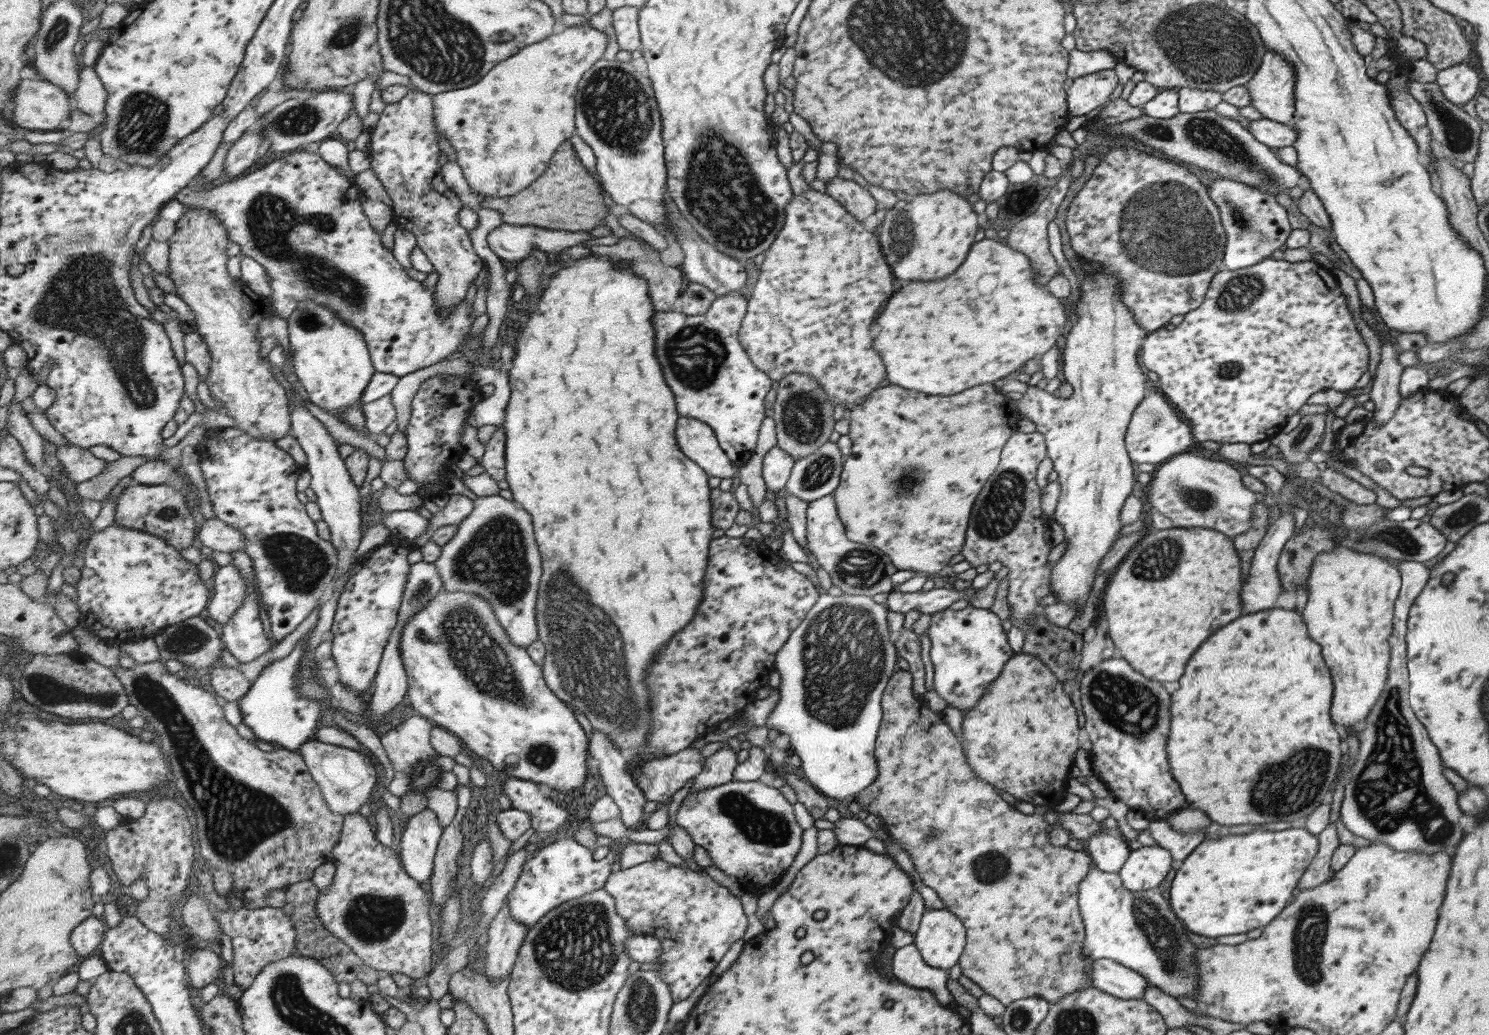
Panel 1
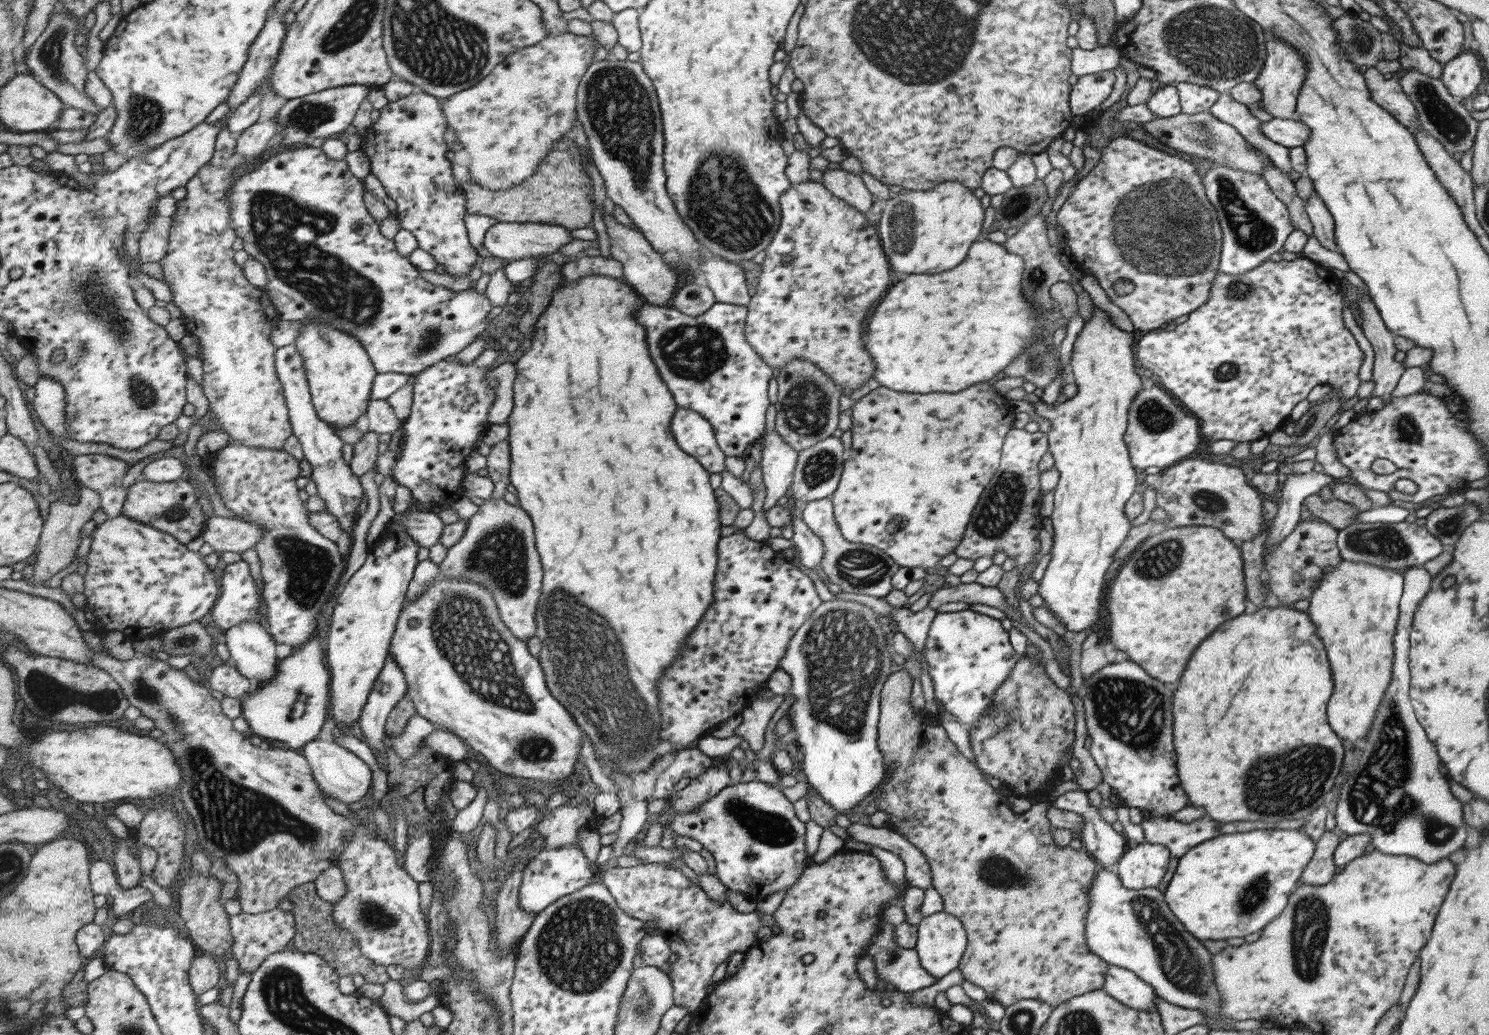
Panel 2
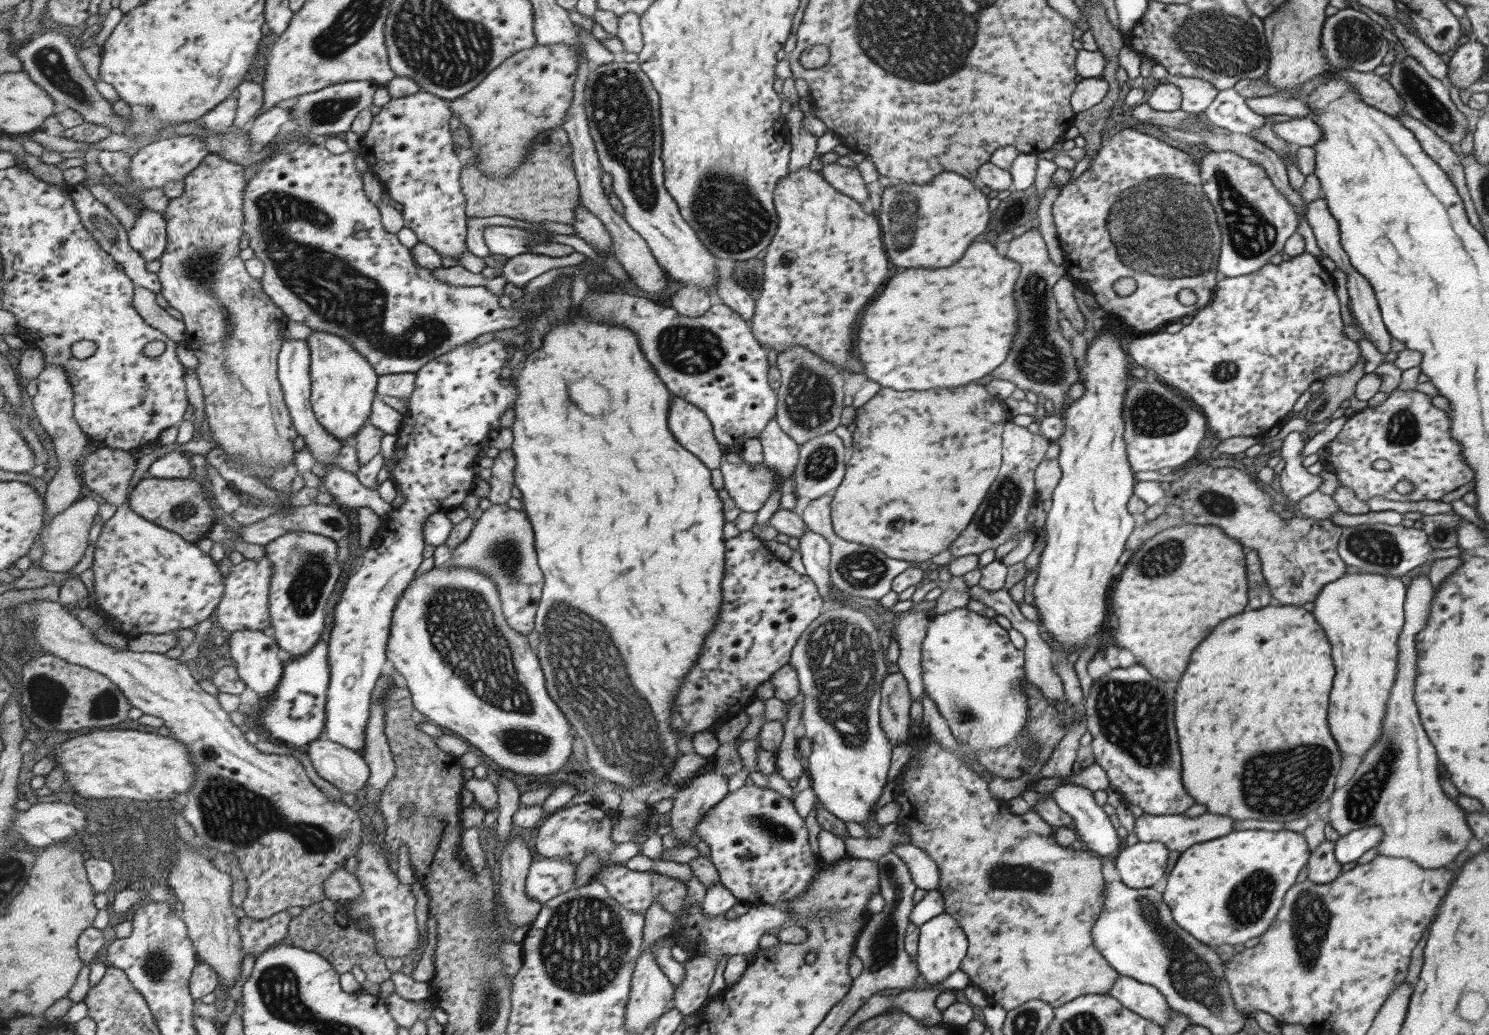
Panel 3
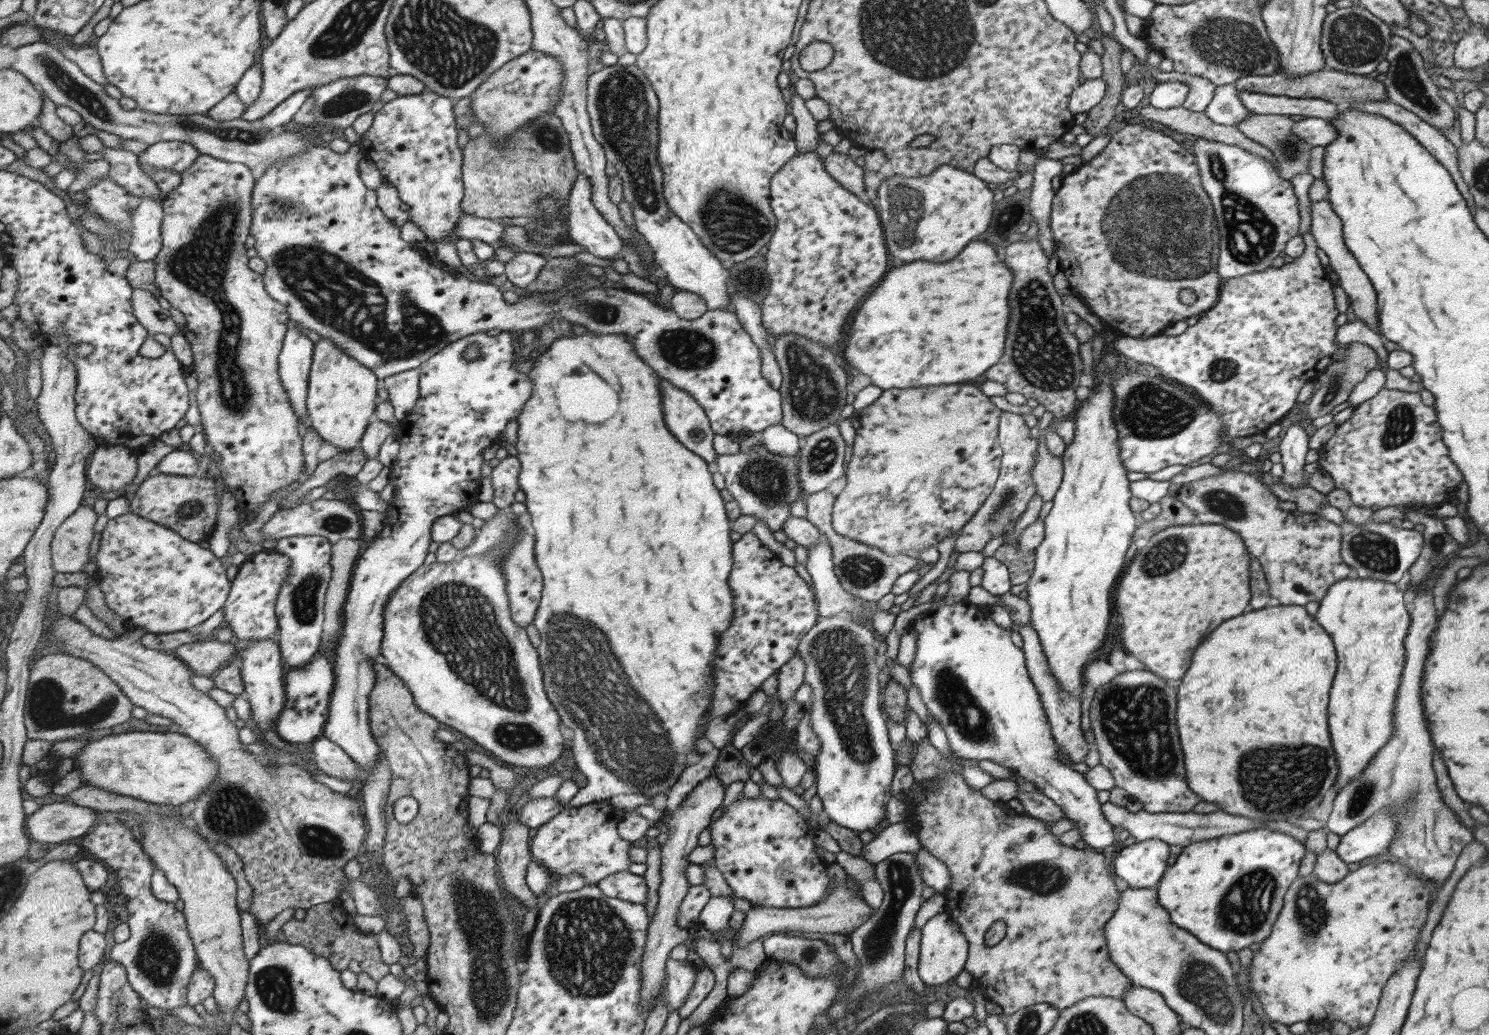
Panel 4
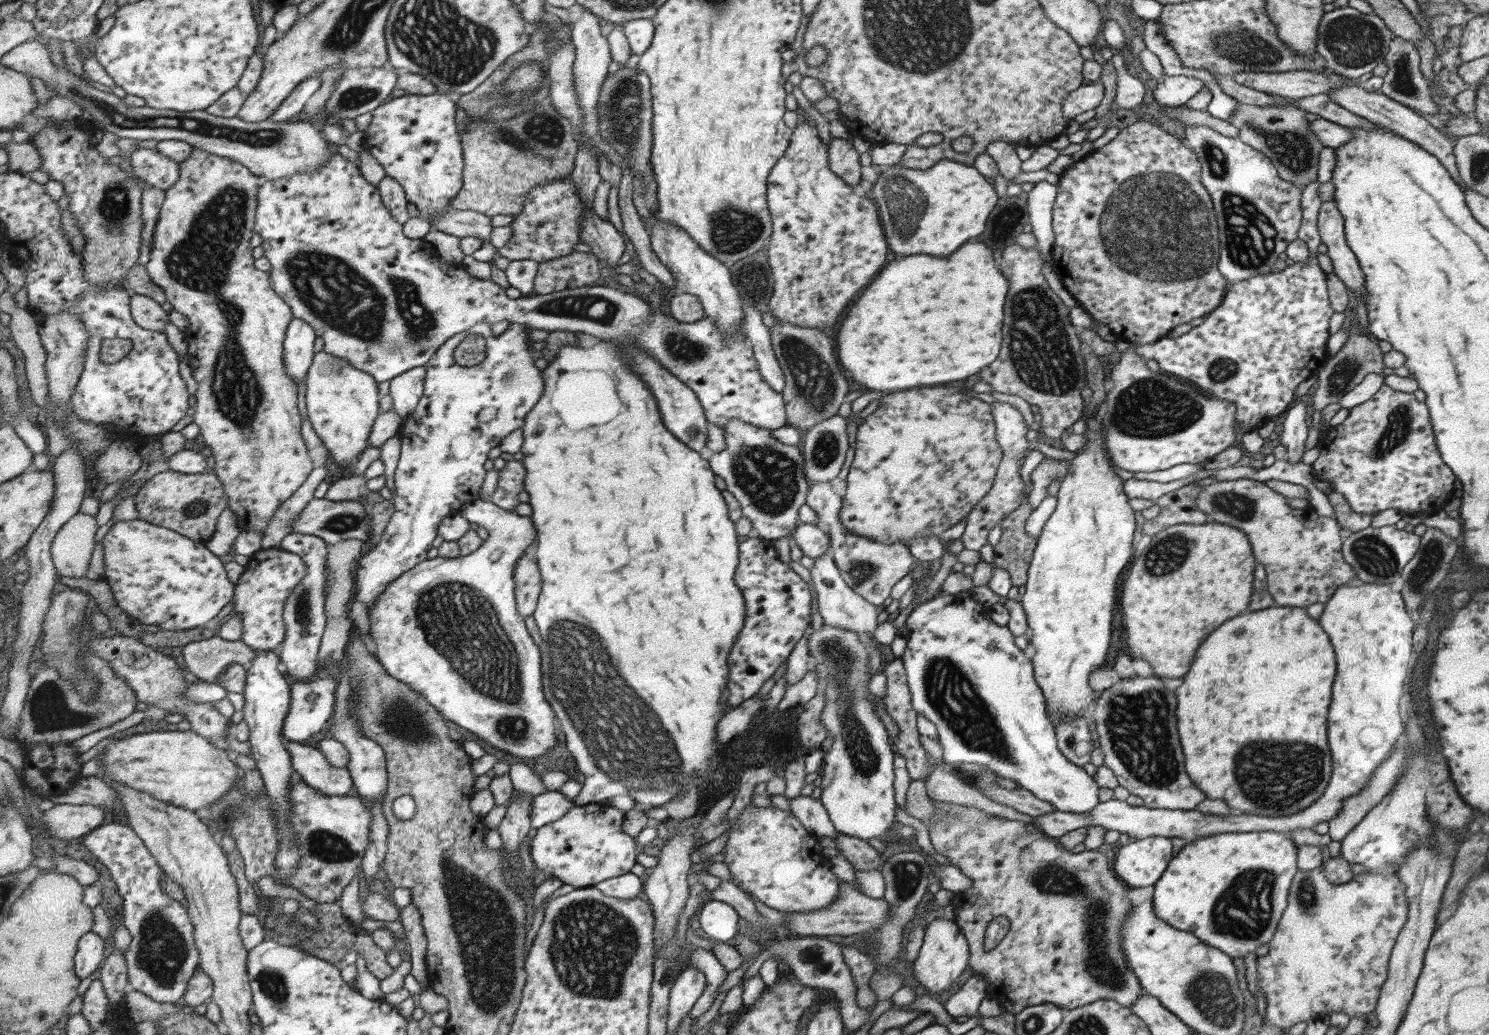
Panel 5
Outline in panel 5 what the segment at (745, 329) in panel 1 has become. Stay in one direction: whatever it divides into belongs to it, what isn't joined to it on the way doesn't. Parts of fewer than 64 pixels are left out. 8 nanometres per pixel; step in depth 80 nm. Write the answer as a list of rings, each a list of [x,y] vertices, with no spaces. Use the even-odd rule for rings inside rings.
[[[798,120],[788,147],[766,178],[766,205],[772,220],[767,244],[767,262],[773,279],[768,310],[778,322],[807,328],[837,326],[841,312],[863,290],[873,274],[885,264],[887,247],[876,204],[869,196],[859,197],[827,167],[826,147],[821,143],[812,120]]]

